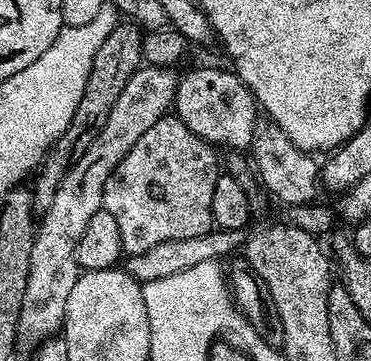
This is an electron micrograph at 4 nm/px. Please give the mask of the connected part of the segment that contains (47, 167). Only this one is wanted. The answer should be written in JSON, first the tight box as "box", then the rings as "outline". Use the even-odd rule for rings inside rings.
{"box":[34,21,143,209],"outline":[[[129,21],[118,22],[111,37],[99,45],[99,53],[95,53],[95,61],[91,73],[87,77],[87,85],[83,89],[83,97],[79,101],[79,109],[75,109],[75,117],[71,125],[53,142],[48,155],[45,156],[39,167],[39,174],[36,176],[37,187],[35,186],[34,202],[38,208],[44,209],[51,205],[55,197],[55,189],[63,181],[69,168],[77,156],[87,153],[87,145],[95,141],[95,137],[107,125],[107,117],[119,98],[119,93],[127,89],[127,81],[142,66],[141,41],[143,38],[142,28]]]}

